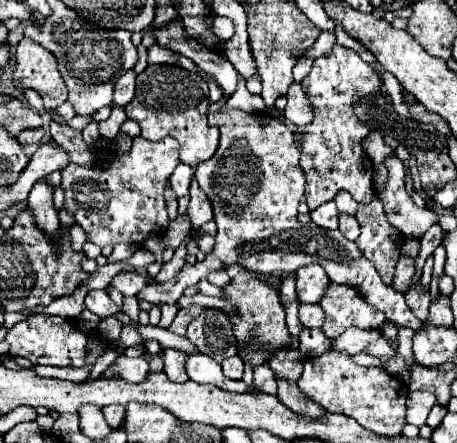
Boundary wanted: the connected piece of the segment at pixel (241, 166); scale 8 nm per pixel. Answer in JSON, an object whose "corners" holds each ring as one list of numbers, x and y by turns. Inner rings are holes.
{"corners":[[241,109,211,111,209,123,221,129,221,141,213,159,197,167,195,179,213,203,217,223,215,249,205,261,185,265,173,279,143,287,137,299,147,299,153,305,177,303,185,287,199,283,199,279,227,265,241,265,259,273,287,273,309,263,319,263,333,283,357,289,367,303,385,313,387,321,411,329,421,325,409,311,403,293,395,293,389,285,381,283,373,263,363,257,353,241,345,239,339,231,299,223,297,207,299,197,303,197,305,175,299,167,295,137,287,125,271,115,245,113],[301,233,307,233,309,241,301,241]]}

